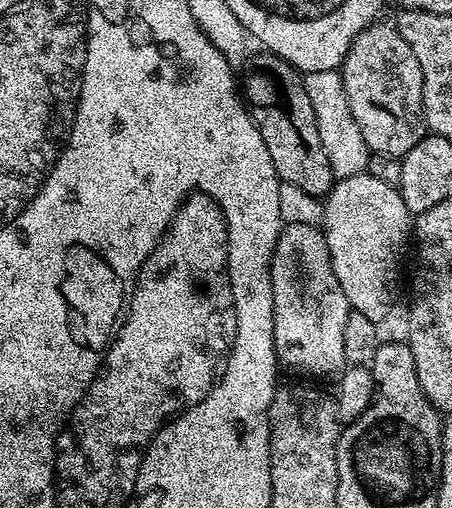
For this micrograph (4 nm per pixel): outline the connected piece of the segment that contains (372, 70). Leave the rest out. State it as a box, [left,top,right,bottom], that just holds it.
[340,22,428,159]

